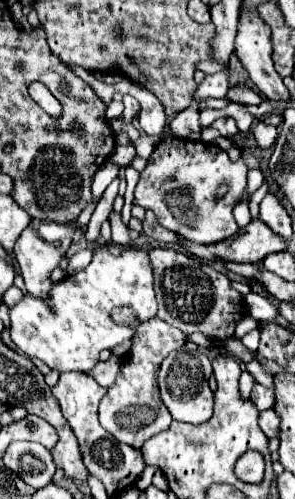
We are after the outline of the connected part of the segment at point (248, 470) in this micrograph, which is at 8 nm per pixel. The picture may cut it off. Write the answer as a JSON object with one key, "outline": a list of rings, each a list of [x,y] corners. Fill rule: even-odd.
{"outline":[[[247,451],[243,453],[235,463],[235,475],[239,475],[245,483],[261,483],[265,475],[265,461],[259,451]]]}

